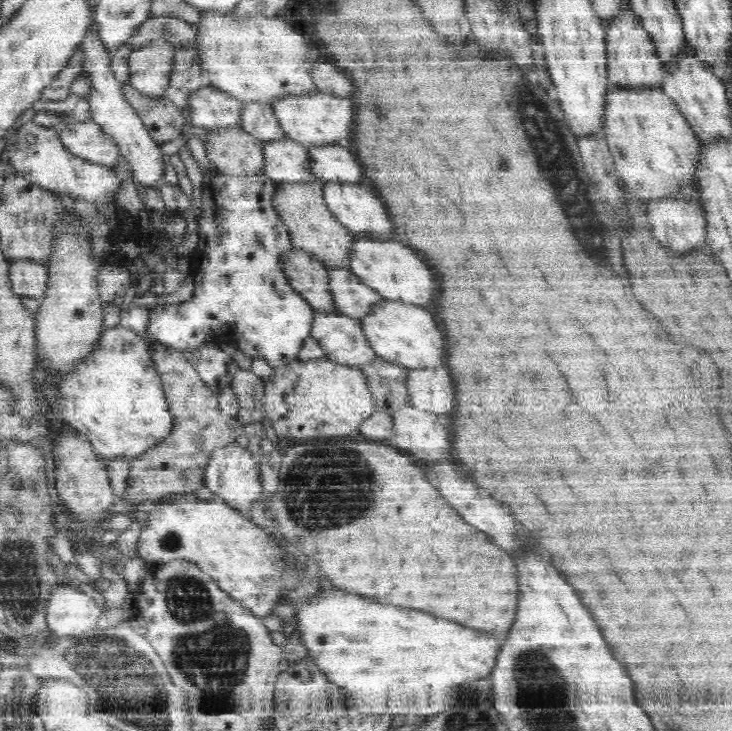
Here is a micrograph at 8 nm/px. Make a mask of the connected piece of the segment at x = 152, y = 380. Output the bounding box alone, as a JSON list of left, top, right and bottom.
[61,323,176,463]

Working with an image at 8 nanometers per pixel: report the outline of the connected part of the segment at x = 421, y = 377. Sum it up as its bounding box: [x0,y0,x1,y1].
[407,368,456,421]

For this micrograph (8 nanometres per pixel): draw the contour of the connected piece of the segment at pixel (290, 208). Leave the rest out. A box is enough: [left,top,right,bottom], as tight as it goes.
[276,184,357,267]

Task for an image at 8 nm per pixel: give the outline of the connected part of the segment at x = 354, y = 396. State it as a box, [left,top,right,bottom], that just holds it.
[264,358,374,438]

